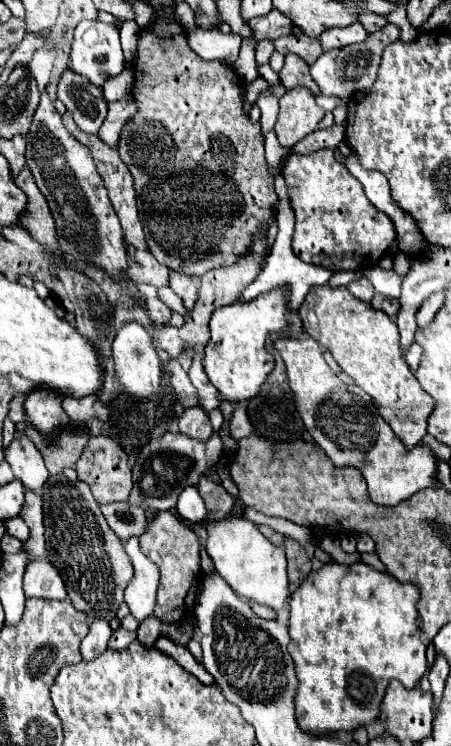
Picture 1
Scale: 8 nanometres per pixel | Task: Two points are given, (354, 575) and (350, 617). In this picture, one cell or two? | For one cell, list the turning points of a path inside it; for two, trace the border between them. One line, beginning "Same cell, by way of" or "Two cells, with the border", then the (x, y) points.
Same cell, by way of (349, 606)

